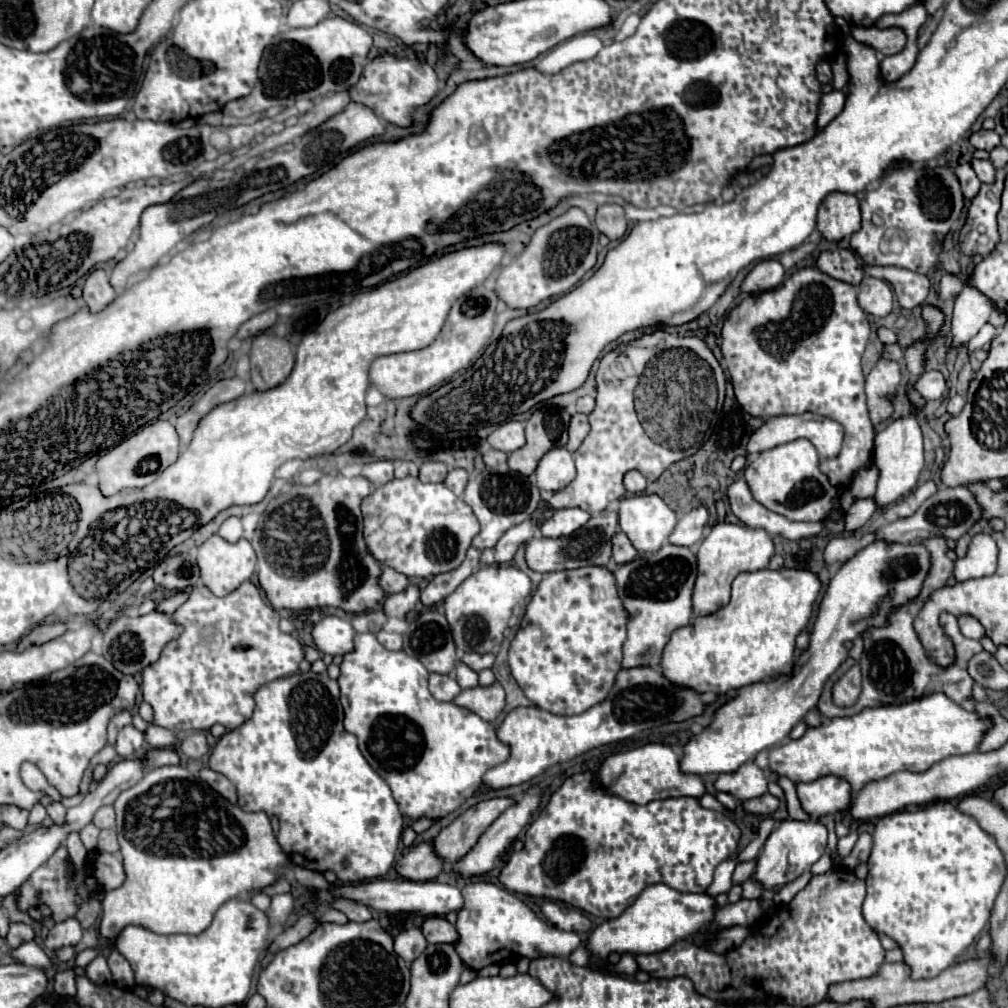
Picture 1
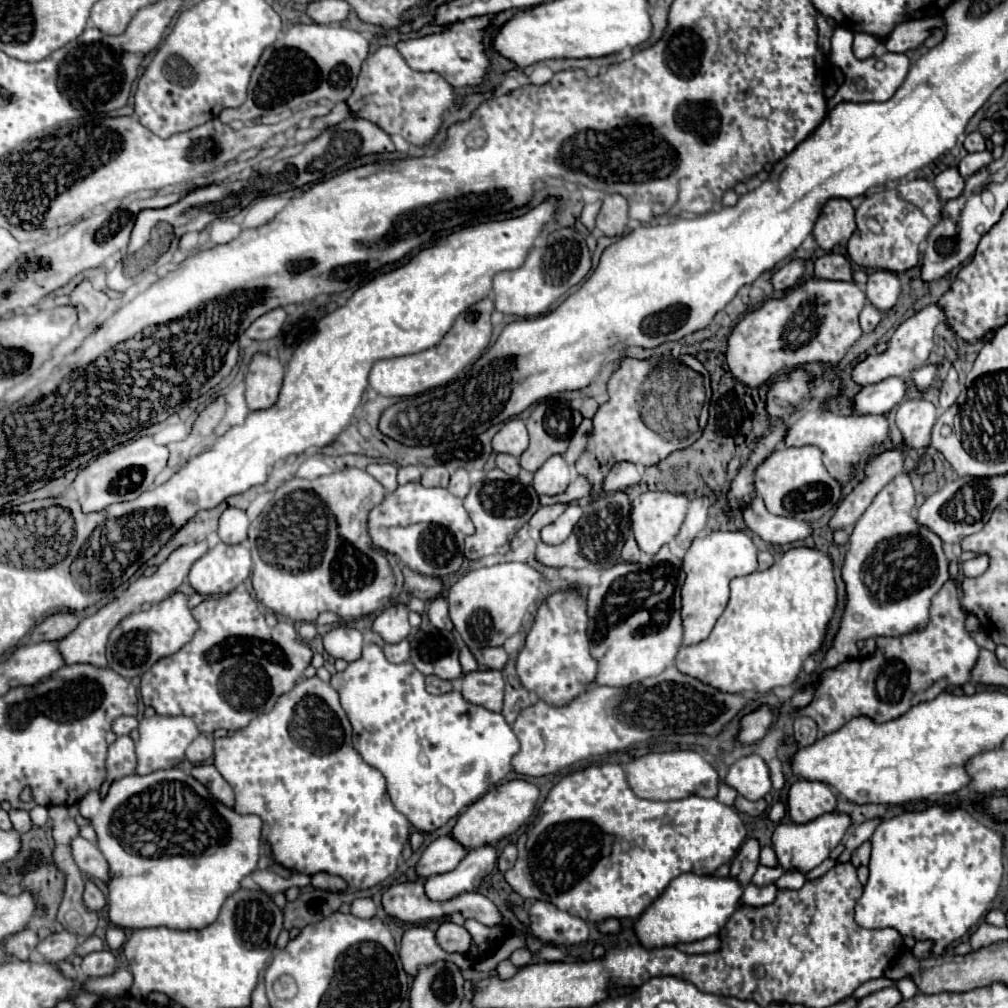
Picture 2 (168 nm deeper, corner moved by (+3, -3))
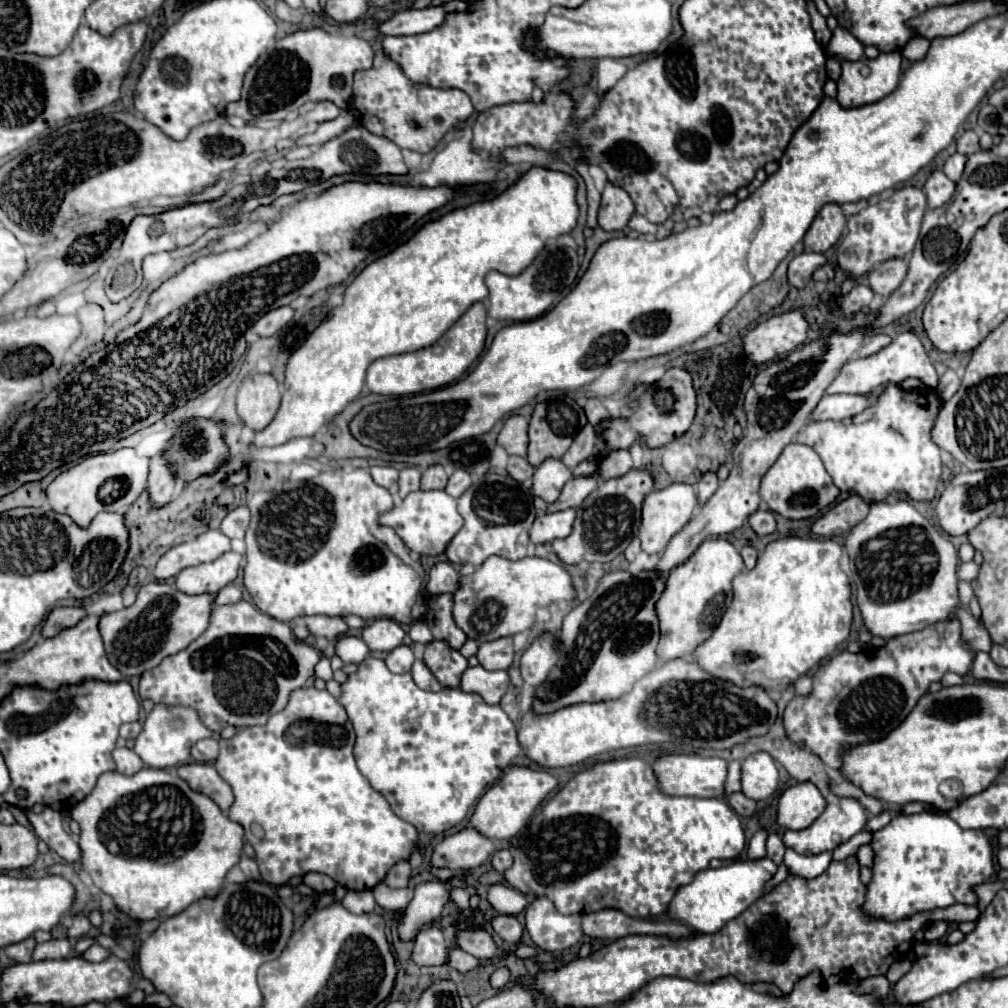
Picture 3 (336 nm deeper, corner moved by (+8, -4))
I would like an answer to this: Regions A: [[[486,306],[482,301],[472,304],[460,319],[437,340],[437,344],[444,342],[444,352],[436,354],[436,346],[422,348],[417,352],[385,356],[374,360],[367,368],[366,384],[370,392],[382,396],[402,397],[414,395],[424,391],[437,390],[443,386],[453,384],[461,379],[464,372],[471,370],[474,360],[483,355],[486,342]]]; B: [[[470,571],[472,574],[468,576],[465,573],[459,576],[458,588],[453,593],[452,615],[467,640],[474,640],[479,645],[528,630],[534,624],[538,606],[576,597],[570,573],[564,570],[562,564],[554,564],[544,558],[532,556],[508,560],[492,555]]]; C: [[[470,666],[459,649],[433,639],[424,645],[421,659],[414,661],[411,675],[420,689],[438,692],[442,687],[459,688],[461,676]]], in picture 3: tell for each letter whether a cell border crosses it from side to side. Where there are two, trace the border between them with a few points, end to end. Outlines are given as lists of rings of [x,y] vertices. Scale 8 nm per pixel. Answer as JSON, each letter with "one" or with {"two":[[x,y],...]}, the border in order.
{"A":"one","B":"one","C":{"two":[[421,659],[431,673],[442,686]]}}

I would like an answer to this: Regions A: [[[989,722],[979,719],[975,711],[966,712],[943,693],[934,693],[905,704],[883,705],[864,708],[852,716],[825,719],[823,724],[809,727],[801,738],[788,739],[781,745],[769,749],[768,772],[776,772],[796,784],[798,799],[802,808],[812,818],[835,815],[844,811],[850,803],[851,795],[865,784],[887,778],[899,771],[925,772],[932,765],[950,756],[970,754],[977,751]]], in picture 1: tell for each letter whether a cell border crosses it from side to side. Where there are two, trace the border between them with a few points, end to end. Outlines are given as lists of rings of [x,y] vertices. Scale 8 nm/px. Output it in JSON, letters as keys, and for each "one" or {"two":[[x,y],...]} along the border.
{"A":{"two":[[796,785],[799,782],[811,781],[822,774],[834,773],[844,778],[853,792]]}}

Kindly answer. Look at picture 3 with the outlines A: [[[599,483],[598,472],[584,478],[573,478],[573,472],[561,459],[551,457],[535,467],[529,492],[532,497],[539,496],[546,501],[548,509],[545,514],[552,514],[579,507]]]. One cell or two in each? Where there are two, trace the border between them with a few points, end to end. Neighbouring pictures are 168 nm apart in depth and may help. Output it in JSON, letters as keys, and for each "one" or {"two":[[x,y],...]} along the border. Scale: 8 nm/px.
{"A":{"two":[[572,478],[561,488],[559,495],[548,504]]}}

